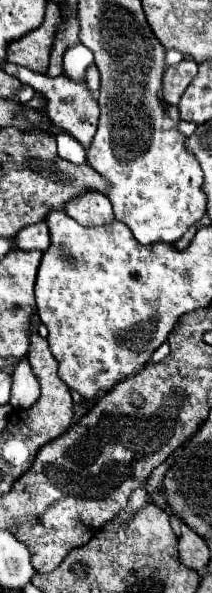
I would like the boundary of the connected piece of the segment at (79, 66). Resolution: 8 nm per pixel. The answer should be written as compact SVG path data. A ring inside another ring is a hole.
M85 45L69 47L63 55L63 75L71 81L85 83L85 71L89 65L93 65L93 53Z

